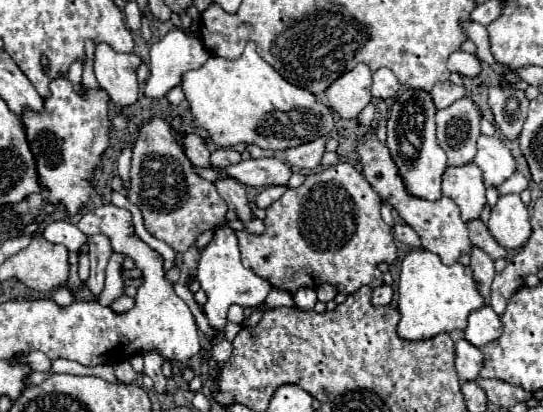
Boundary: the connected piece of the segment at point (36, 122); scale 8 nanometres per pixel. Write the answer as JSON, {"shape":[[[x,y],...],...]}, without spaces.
{"shape":[[[67,77],[51,81],[51,97],[45,99],[43,113],[27,111],[23,125],[31,151],[37,159],[37,171],[41,185],[49,191],[47,201],[63,203],[71,215],[91,197],[93,171],[101,159],[101,153],[109,147],[109,117],[105,91],[87,91],[85,97],[77,95]]]}

